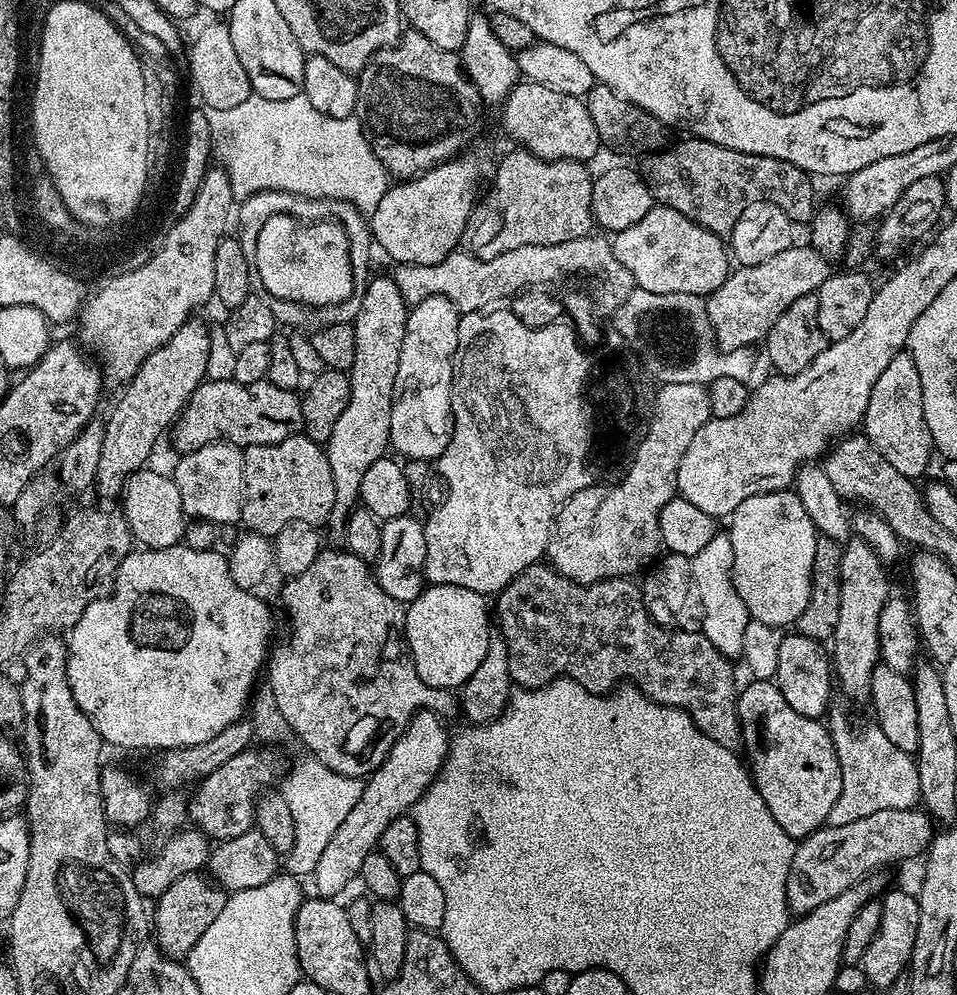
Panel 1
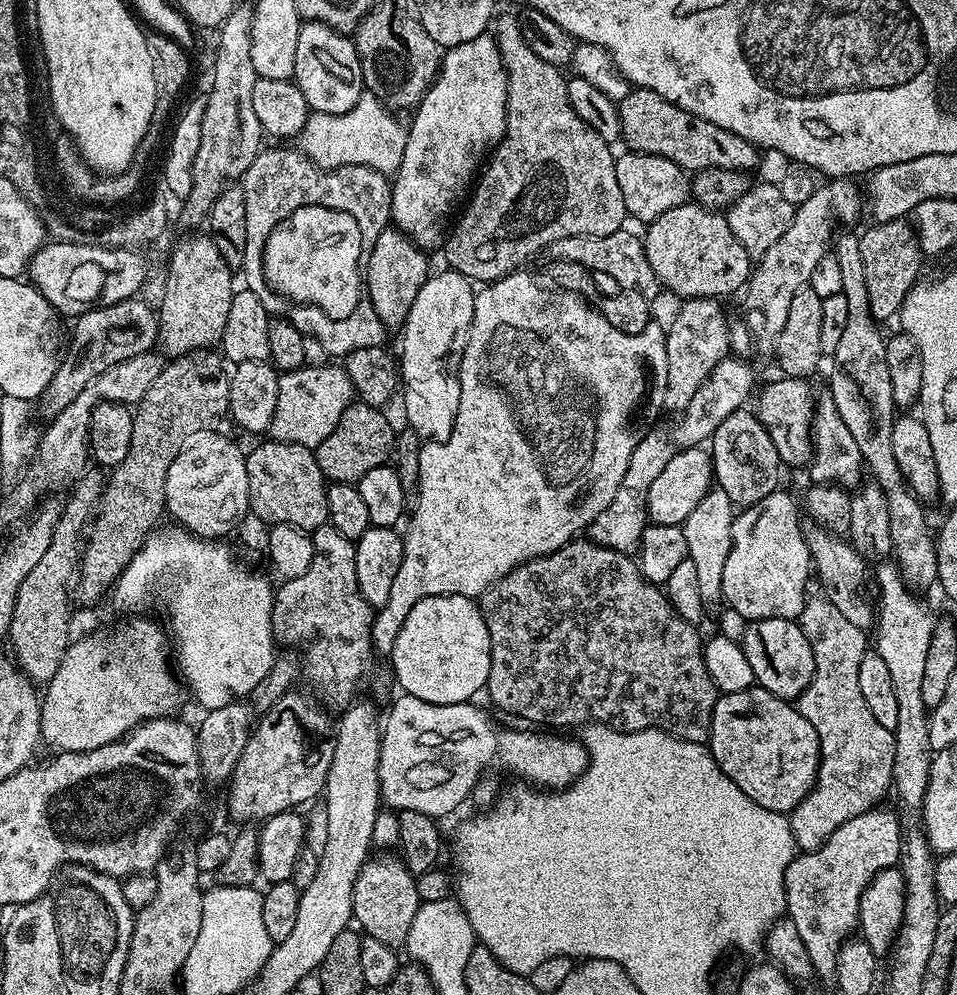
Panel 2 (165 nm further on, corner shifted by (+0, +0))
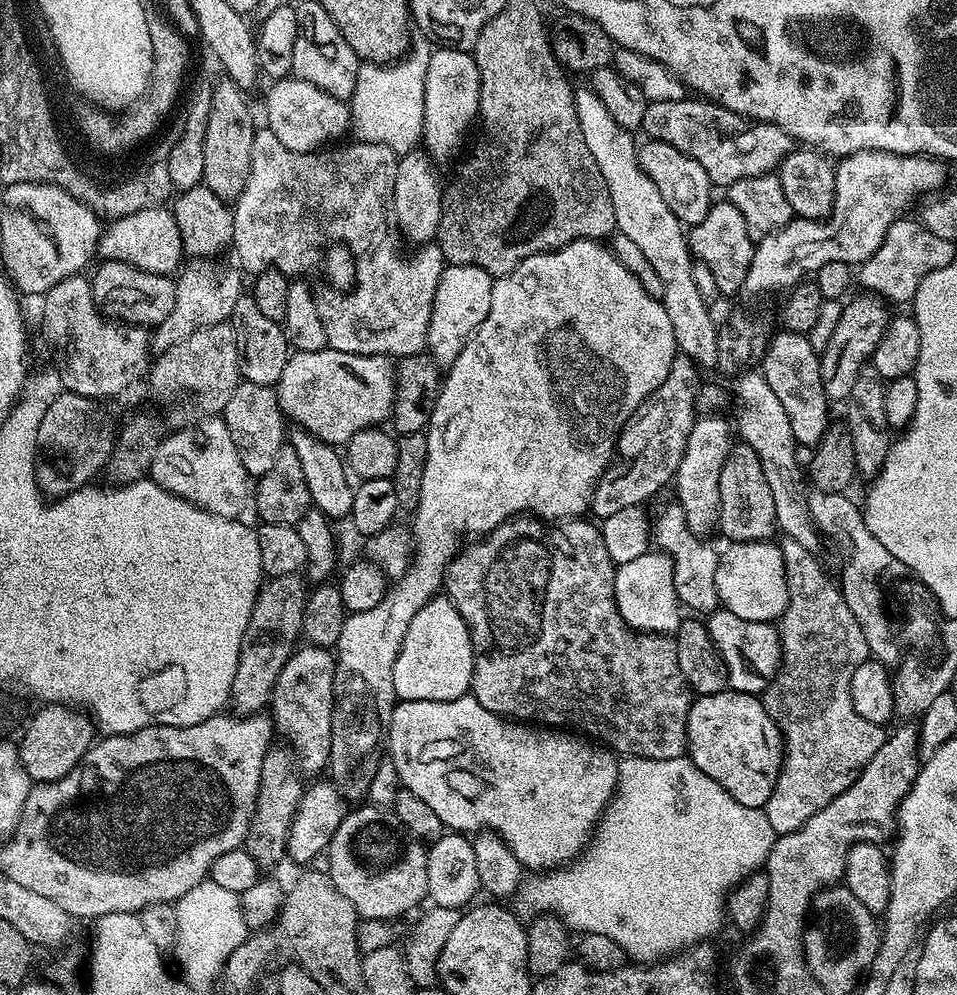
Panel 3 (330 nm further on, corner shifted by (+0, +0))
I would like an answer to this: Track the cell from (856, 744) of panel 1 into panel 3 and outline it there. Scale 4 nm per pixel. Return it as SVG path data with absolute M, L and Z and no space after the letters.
M789 538L781 539L779 546L786 566L788 601L778 621L780 669L764 689L762 699L784 738L784 764L763 810L766 818L770 818L770 826L776 835L785 836L798 830L798 826L834 802L842 790L854 783L858 774L862 774L866 762L878 754L878 746L882 746L886 732L881 725L866 722L866 718L860 717L850 698L850 678L854 678L854 670L869 659L870 653L866 638L862 638L862 626L858 626L854 614L850 614L850 606L846 606L837 581L828 577L816 552L806 550L806 546Z

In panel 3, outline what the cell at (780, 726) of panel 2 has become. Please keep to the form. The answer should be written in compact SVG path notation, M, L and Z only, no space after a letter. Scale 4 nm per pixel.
M725 690L693 699L688 715L686 755L706 778L718 782L734 802L763 808L784 764L784 738L759 695Z

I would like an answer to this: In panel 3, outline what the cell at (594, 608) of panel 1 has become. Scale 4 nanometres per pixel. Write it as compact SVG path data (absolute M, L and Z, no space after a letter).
M521 514L504 521L492 532L477 539L480 540L477 544L472 544L469 548L461 547L448 563L442 585L443 591L448 599L454 602L458 614L470 616L470 622L474 622L472 638L478 638L478 647L475 648L478 655L474 658L470 695L482 706L486 706L486 710L517 722L535 722L540 726L567 726L572 730L583 730L589 737L597 736L592 738L601 745L611 746L621 757L641 756L659 760L678 758L685 755L688 750L688 715L694 692L679 666L675 639L668 634L640 635L624 623L624 619L618 614L614 598L614 578L618 565L607 553L606 542L602 542L599 527L595 523L592 525L591 522L593 523L588 518L573 518L563 521L559 526L553 526L531 514Z

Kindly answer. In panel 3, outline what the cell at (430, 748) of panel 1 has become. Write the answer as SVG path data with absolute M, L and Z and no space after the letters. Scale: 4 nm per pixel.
M470 694L459 696L457 700L399 701L392 711L392 717L386 729L386 752L397 768L399 783L407 791L422 798L422 802L426 802L426 806L430 806L430 810L434 810L434 814L438 814L438 818L442 818L445 829L498 830L498 835L508 844L510 851L517 856L518 862L528 870L551 870L572 863L588 847L588 842L592 839L592 834L604 814L604 809L616 794L618 770L620 769L617 757L607 747L597 746L595 743L587 744L587 742L592 743L583 735L573 734L568 730L557 730L552 726L533 726L528 722L517 722L511 718L494 714L490 710L486 710L486 706L482 706Z

